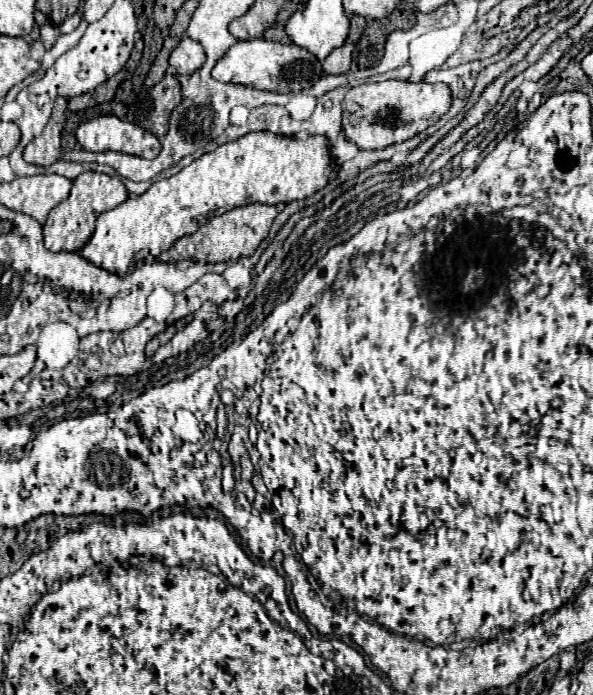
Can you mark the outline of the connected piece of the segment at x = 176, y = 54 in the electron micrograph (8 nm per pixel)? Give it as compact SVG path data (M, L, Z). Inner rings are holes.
M188 35L182 37L178 47L170 55L170 65L180 75L192 75L204 63L204 49L200 43L192 41Z

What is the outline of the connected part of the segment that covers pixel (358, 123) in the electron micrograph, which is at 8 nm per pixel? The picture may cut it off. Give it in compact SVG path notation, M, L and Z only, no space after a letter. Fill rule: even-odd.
M382 81L352 87L342 101L342 131L346 139L358 149L384 149L388 145L406 141L416 133L436 123L452 105L452 93L444 83L410 83L410 81ZM392 111L392 121L386 115Z

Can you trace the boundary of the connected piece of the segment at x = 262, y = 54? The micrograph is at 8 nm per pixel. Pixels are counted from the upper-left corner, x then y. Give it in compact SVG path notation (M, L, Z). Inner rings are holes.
M262 37L236 41L212 69L212 77L221 83L240 83L246 87L276 91L276 93L298 93L302 89L312 87L322 75L324 71L320 61L306 49L294 43L282 45L282 43L266 41Z

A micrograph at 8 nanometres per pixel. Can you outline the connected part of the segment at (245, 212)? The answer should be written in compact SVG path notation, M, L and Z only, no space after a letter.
M252 203L252 205L246 205L246 207L236 207L236 209L232 209L224 215L210 219L196 233L178 239L168 251L158 255L158 261L176 263L176 261L182 261L182 259L192 259L192 261L206 261L206 263L222 263L222 261L234 263L240 257L248 257L258 249L260 241L268 235L270 225L272 225L276 215L278 215L278 209L272 207L272 205Z

